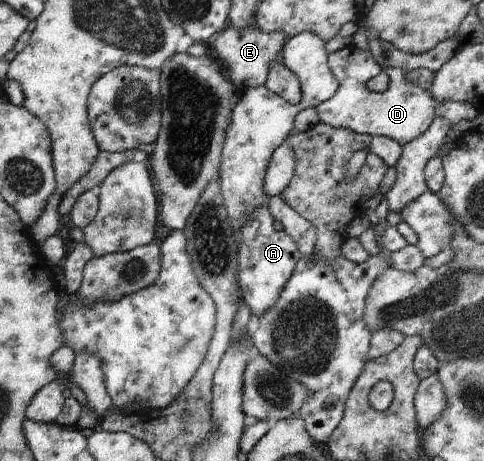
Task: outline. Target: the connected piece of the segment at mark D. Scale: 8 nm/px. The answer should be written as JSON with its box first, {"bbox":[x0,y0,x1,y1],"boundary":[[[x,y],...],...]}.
{"bbox":[314,45,436,146],"boundary":[[[348,45],[328,54],[328,65],[336,77],[338,89],[328,101],[314,107],[321,122],[330,127],[349,128],[358,134],[386,136],[402,146],[420,137],[432,125],[436,114],[435,101],[429,91],[408,79],[406,75],[408,71],[392,67],[384,69],[389,77],[388,88],[384,92],[374,92],[366,86],[366,83],[382,73],[383,67],[380,67],[369,50]]]}

